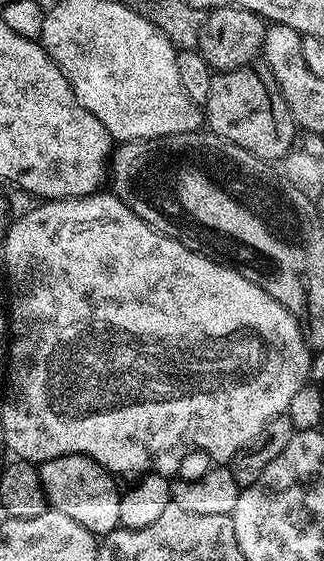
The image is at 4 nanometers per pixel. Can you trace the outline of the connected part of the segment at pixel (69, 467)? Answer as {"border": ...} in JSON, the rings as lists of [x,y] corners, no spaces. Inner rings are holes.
{"border":[[[69,454],[53,458],[38,466],[38,475],[46,493],[49,509],[64,512],[71,520],[76,520],[88,532],[96,536],[105,536],[119,529],[120,500],[122,494],[116,483],[115,475],[111,474],[96,460],[83,454]]]}

